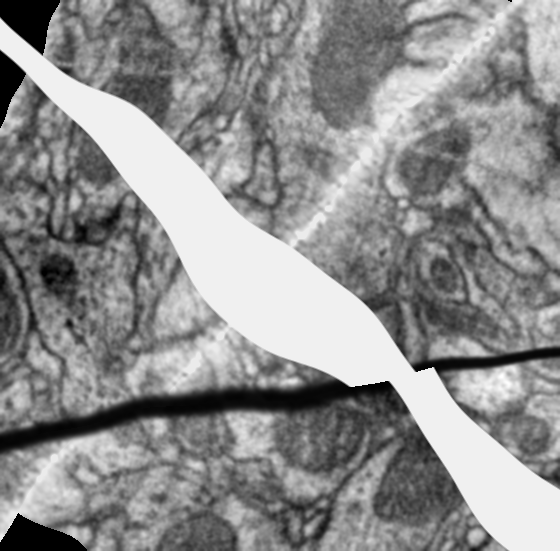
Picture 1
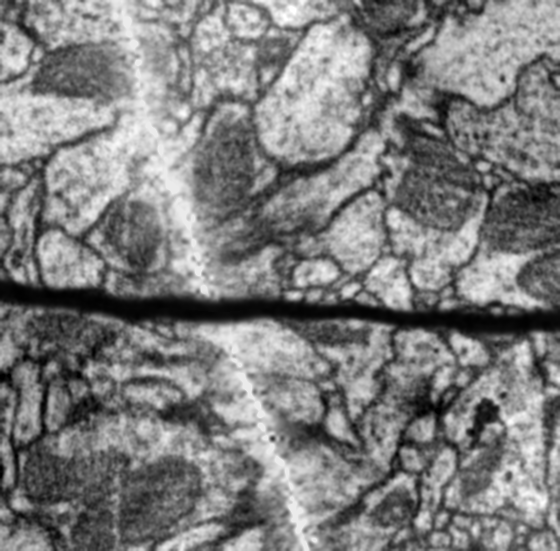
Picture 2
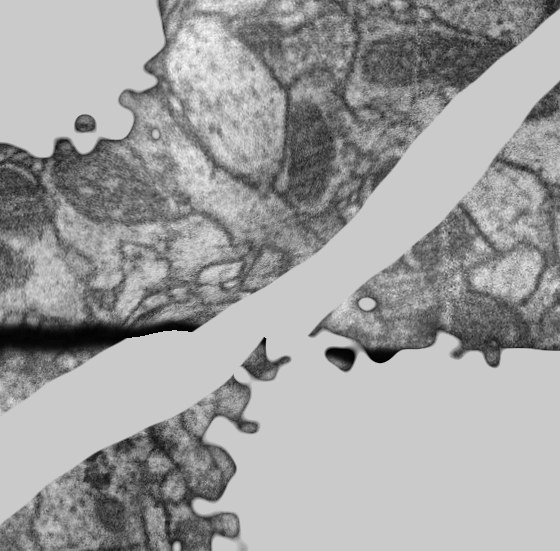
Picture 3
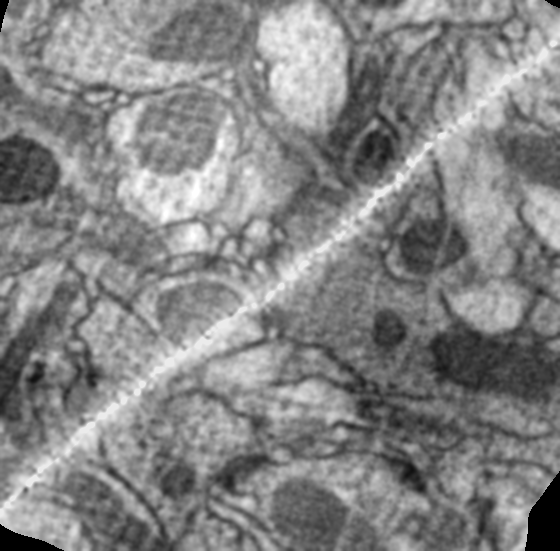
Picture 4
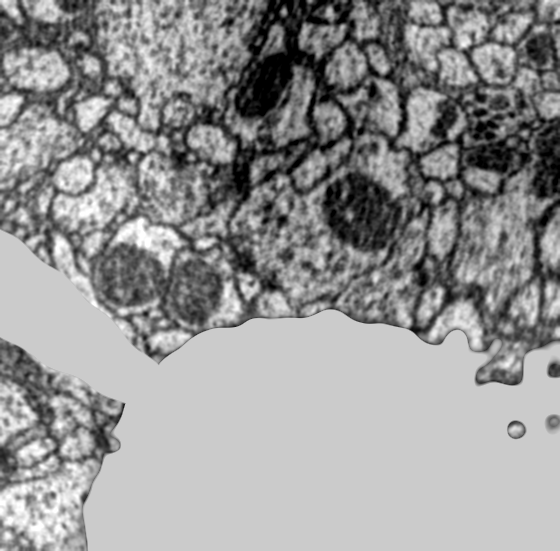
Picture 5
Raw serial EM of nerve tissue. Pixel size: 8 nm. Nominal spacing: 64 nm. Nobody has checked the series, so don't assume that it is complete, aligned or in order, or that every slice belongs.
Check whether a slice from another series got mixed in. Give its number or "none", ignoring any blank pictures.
5

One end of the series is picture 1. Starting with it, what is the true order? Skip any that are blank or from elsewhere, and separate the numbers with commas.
1, 4, 2, 3

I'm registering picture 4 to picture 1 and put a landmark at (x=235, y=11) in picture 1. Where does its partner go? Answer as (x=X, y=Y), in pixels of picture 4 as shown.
(x=441, y=489)

